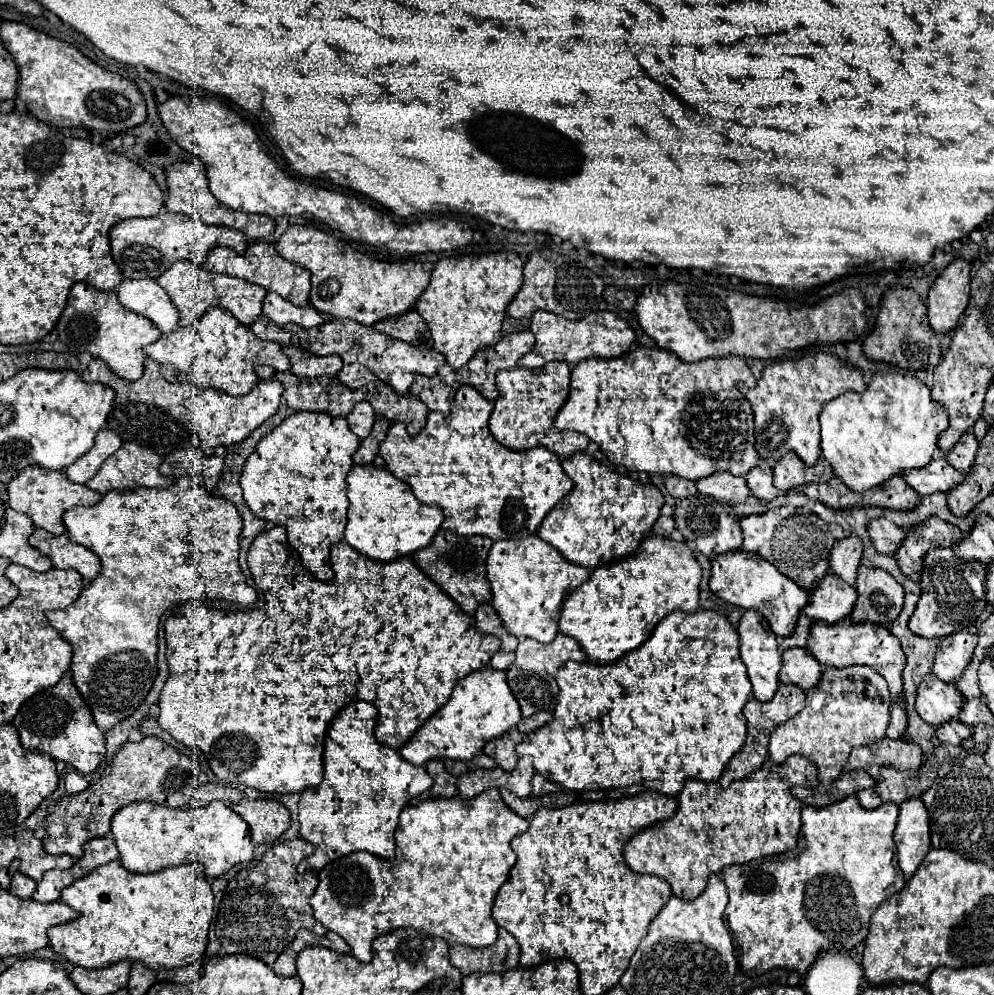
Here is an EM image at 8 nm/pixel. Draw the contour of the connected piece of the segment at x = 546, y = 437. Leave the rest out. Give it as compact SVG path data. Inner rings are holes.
M552 361L550 365L544 365L544 369L504 369L496 375L496 387L500 395L494 401L494 411L490 415L490 431L498 443L516 451L546 447L558 457L572 457L588 447L590 439L586 435L554 427L556 413L570 391L570 367L564 365L564 361Z

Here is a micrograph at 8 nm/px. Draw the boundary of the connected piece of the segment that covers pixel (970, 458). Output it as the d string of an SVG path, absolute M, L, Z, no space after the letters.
M964 433L962 439L958 441L958 445L946 455L948 463L954 467L954 469L960 469L962 473L970 473L972 465L974 465L974 455L976 455L976 449L978 449L978 441L972 433Z

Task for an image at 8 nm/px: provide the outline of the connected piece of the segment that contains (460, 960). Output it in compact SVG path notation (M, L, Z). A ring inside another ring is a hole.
M500 929L498 941L486 949L472 949L468 945L452 945L450 947L450 961L460 969L466 977L470 973L502 973L508 969L516 969L520 961L520 947L516 939L506 931Z

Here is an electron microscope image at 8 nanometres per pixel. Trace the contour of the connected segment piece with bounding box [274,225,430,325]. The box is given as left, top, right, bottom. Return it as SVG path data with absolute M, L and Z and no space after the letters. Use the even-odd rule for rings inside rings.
M292 225L274 245L276 251L308 269L312 273L310 305L336 319L354 319L360 325L374 325L376 321L402 315L414 309L416 301L430 283L430 273L416 261L378 261L360 251L354 251L350 243L336 239L324 231L304 225Z

